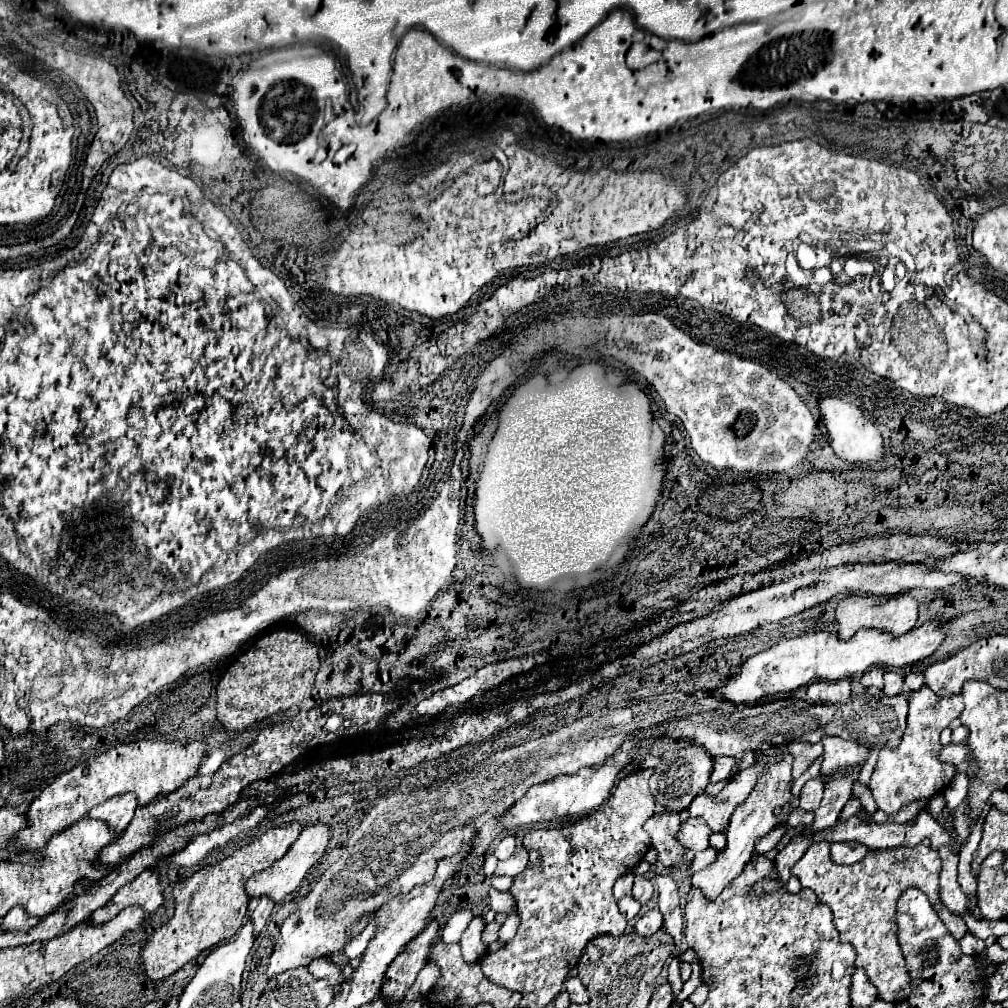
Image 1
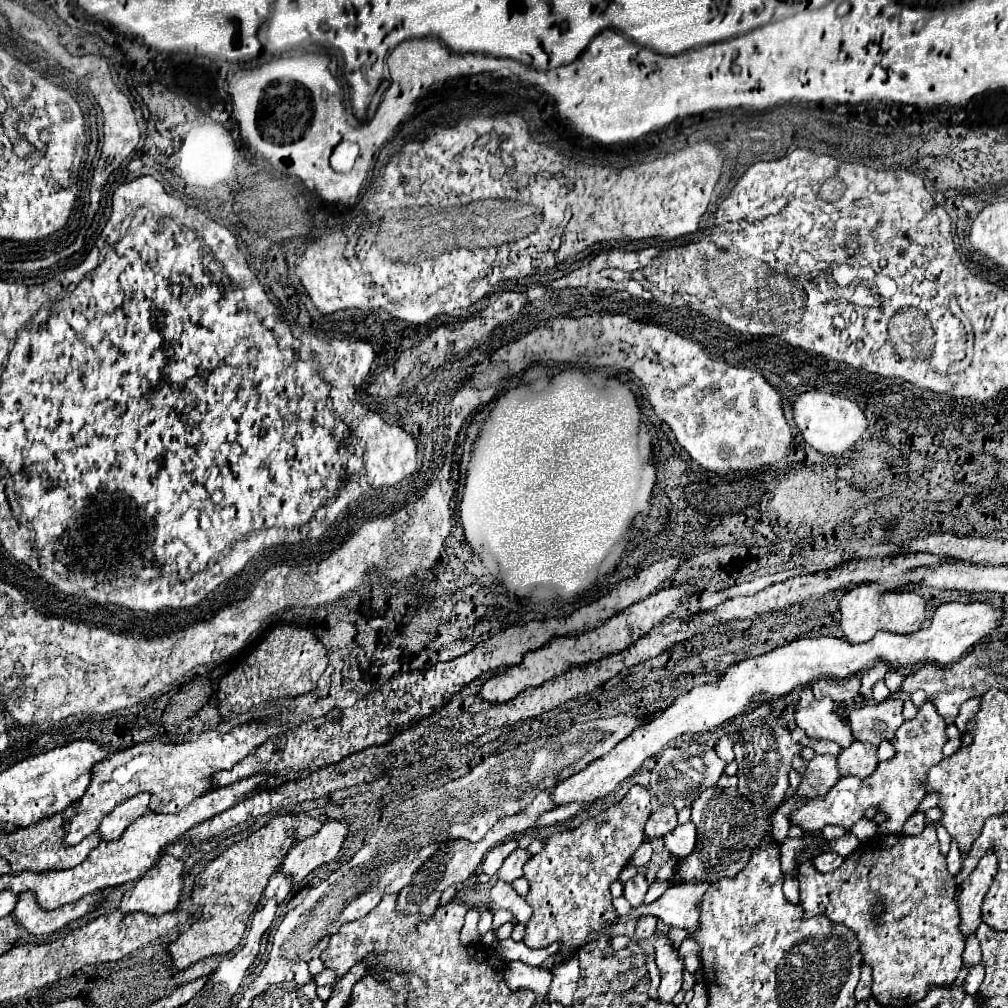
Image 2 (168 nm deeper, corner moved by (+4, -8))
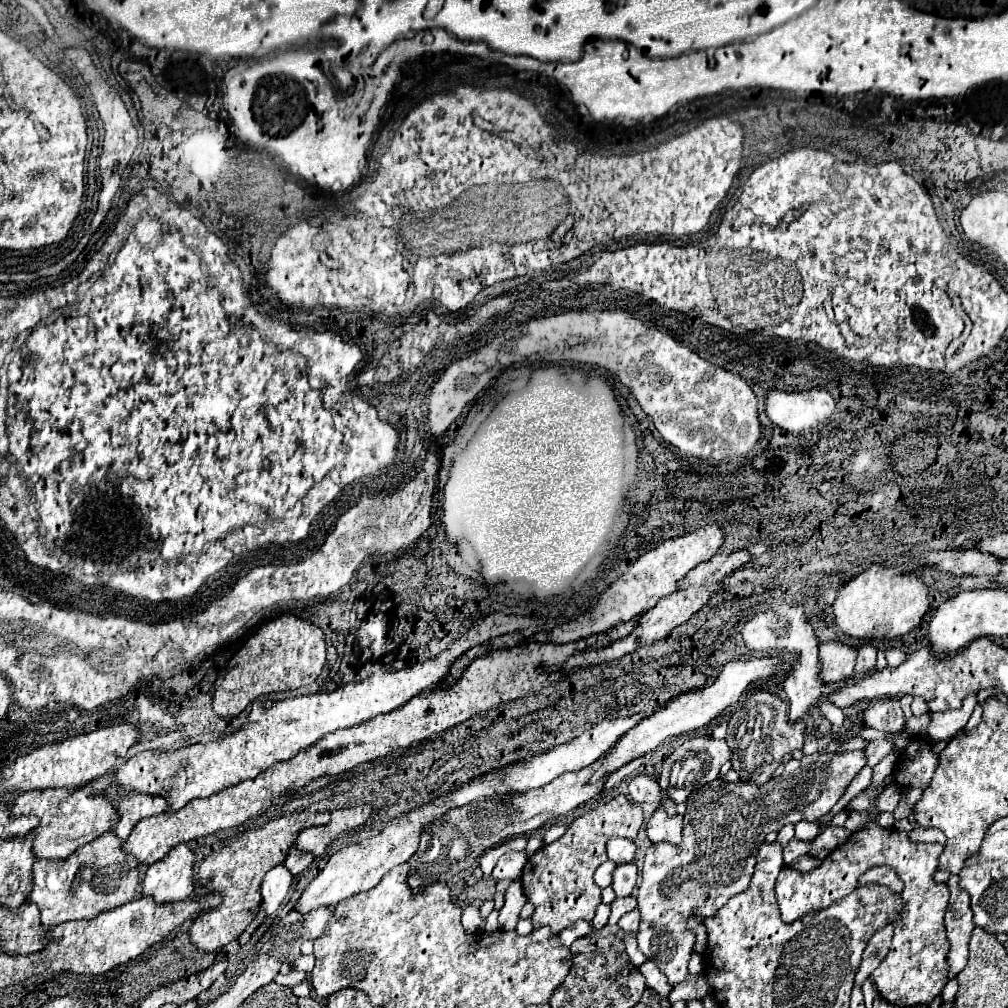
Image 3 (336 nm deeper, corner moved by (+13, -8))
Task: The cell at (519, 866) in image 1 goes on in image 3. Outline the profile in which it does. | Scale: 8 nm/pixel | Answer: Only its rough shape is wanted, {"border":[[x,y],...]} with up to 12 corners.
{"border":[[510,852],[498,860],[496,880],[520,878],[526,852]]}

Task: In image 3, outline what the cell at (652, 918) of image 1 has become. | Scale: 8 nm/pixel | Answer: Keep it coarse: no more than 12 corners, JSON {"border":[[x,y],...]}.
{"border":[[638,910],[624,914],[618,926],[626,934],[638,932],[640,914]]}

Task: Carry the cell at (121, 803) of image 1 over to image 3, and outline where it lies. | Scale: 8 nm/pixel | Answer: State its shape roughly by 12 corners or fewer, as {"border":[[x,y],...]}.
{"border":[[129,793],[117,806],[112,832],[126,840],[140,818],[162,814],[160,794]]}

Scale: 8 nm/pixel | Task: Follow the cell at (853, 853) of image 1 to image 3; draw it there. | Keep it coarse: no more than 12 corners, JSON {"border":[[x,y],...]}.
{"border":[[800,856],[792,862],[794,870],[812,872],[822,864],[820,858]]}

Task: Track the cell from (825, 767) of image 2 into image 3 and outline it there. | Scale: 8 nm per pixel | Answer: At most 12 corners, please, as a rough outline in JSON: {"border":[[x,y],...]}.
{"border":[[804,754],[762,788],[714,780],[654,844],[638,950],[688,978],[686,918],[750,884],[768,832],[816,822],[864,754]]}

